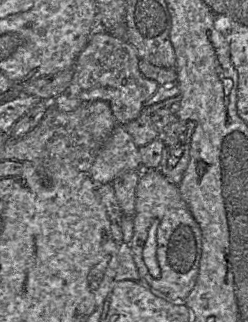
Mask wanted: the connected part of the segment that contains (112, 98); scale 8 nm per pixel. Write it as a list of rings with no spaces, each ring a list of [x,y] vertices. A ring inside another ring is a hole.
[[[96,29],[76,58],[71,83],[64,93],[82,102],[107,102],[117,125],[123,126],[139,117],[144,103],[159,87],[156,81],[141,74],[139,61],[136,49],[126,39],[119,39],[104,30]]]

